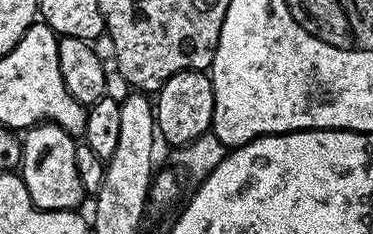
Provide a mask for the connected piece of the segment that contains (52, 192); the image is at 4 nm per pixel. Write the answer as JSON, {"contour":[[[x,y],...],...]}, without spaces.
{"contour":[[[35,123],[23,132],[18,174],[34,206],[46,211],[74,211],[81,206],[86,192],[78,169],[77,146],[73,135],[56,123]]]}

